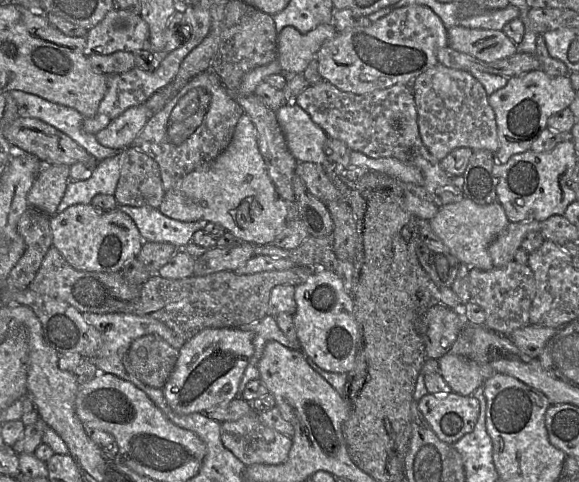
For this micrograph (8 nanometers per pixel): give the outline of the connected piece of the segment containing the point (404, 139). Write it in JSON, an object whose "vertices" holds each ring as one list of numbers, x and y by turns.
{"vertices":[[322,79,320,82,316,84,308,85,292,102,297,103,303,110,305,110,310,115,313,122,317,124,319,127,321,127,329,137,344,142,347,145,347,147,352,151,361,152,371,158,396,158,407,165,415,166,418,169,420,169,424,176,423,187,430,193,436,205,439,206,440,208,447,204,459,202,464,198,464,194,461,188,458,188,455,185,454,179,449,174,447,174,447,172,442,168,440,161,436,159,433,155,431,155,431,153,428,151,428,149,422,142,419,133,417,110,414,103,414,93,413,93,412,85,399,84,366,94,354,94,351,92,342,91,333,84,331,84,330,82]]}

